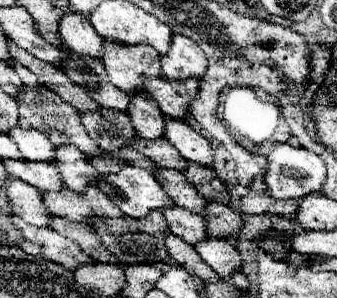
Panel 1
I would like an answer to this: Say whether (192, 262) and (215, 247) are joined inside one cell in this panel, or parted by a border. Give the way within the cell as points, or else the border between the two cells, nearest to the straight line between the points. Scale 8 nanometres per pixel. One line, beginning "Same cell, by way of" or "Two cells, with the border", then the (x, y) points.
Two cells, with the border (193, 245), (200, 258), (220, 276)

